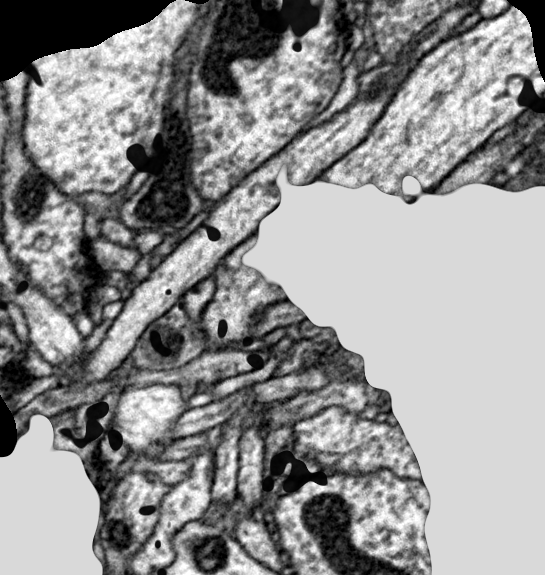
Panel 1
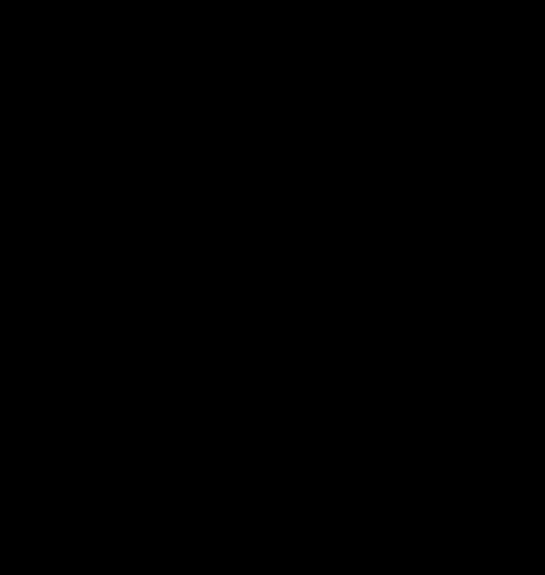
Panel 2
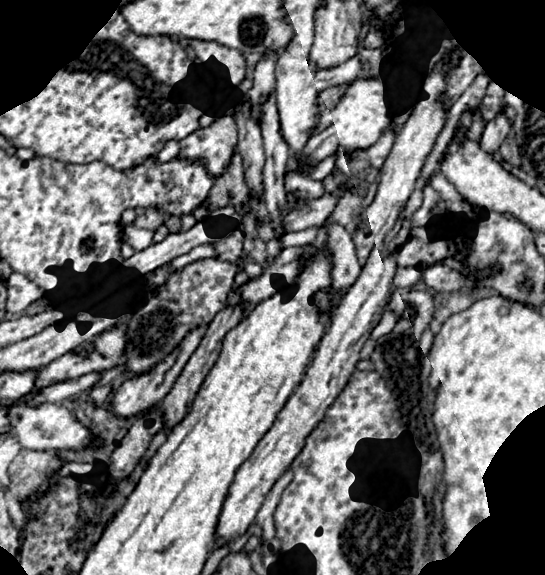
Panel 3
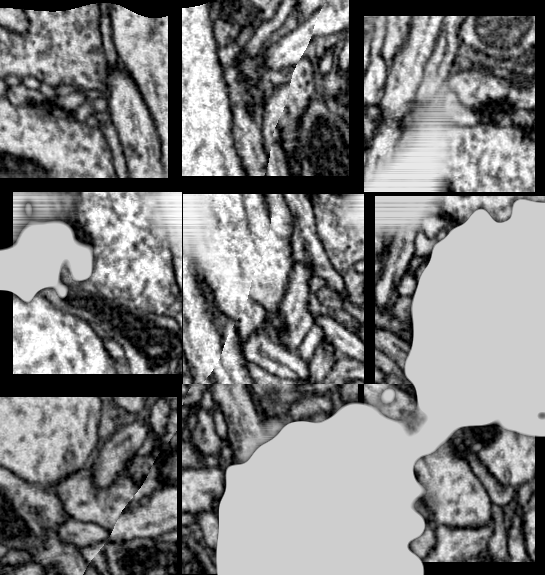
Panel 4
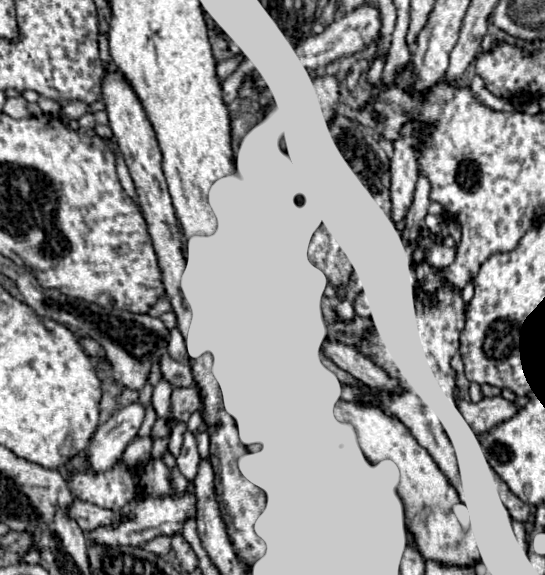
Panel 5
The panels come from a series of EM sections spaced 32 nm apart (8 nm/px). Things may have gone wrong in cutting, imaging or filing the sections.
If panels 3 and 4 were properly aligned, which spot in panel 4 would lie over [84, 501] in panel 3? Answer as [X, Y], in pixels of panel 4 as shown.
[244, 8]

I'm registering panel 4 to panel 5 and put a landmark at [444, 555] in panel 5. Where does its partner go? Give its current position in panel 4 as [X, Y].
[453, 522]

